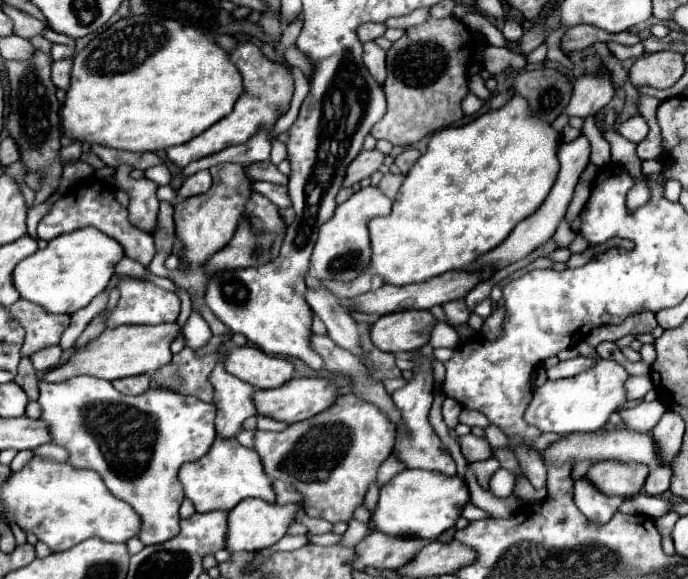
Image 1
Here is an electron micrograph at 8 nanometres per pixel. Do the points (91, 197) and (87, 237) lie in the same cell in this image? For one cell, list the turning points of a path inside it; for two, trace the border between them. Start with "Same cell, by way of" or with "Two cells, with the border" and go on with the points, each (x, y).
Two cells, with the border (48, 242), (62, 234), (92, 227), (119, 242), (120, 246), (124, 249), (125, 257)

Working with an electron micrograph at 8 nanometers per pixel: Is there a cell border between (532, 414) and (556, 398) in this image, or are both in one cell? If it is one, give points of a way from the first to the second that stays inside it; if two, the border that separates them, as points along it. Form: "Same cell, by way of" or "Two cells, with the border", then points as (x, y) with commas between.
Same cell, by way of (532, 413), (537, 401)

